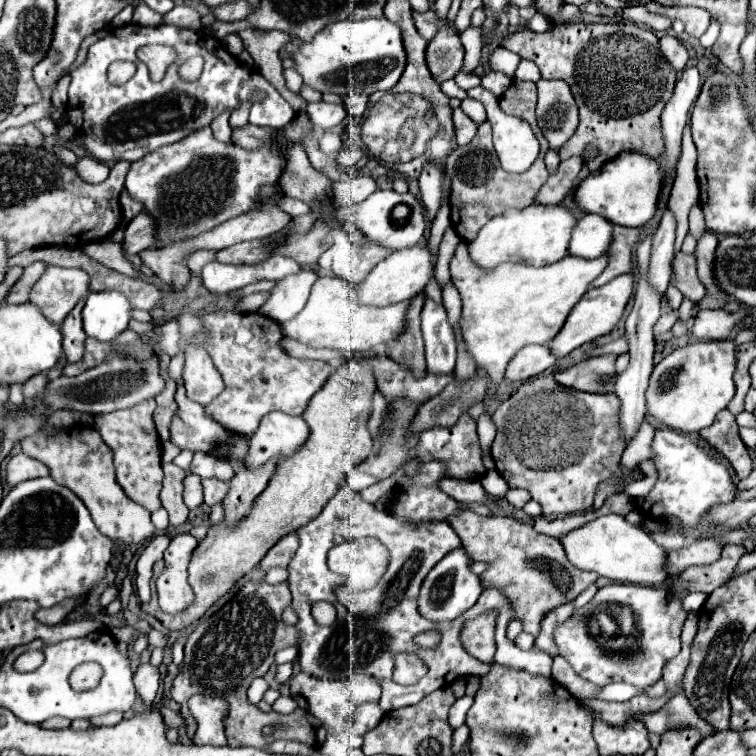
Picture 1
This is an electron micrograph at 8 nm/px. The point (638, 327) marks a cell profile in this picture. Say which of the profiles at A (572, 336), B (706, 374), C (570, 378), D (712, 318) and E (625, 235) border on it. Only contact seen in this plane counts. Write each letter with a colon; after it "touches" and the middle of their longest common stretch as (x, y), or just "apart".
A: touches (633, 282)
B: touches (645, 392)
C: touches (615, 383)
D: apart
E: touches (633, 251)

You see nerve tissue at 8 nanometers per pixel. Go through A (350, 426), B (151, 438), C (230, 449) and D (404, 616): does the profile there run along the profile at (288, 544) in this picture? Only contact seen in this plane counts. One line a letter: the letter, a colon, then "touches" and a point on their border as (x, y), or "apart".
A: touches (271, 547)
B: apart
C: apart
D: touches (295, 550)

